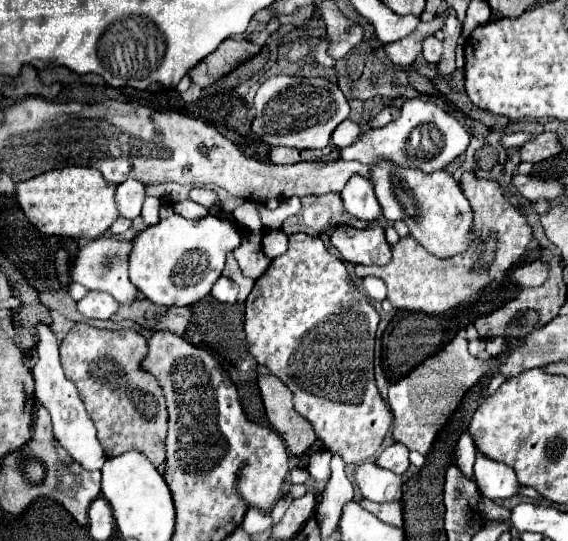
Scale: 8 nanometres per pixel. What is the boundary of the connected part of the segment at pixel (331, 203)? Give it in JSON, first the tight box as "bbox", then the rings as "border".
{"bbox":[280,193,368,235],"border":[[[336,193],[318,195],[318,197],[304,197],[300,201],[302,201],[300,213],[294,217],[288,217],[280,227],[286,235],[292,235],[292,233],[320,235],[320,233],[334,229],[338,225],[348,225],[354,229],[368,227],[366,221],[360,221],[360,219],[352,217],[350,213],[344,213],[340,195],[336,195]]]}

